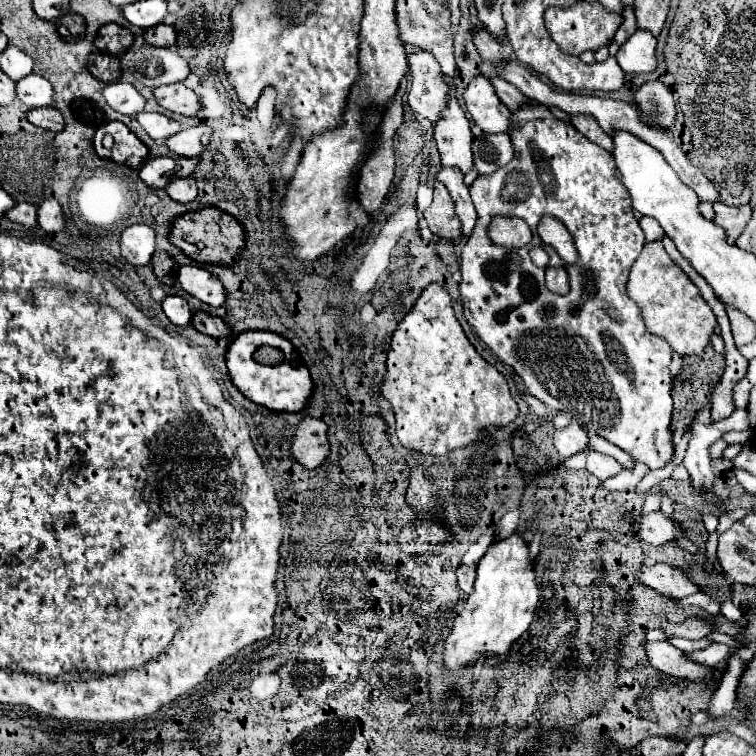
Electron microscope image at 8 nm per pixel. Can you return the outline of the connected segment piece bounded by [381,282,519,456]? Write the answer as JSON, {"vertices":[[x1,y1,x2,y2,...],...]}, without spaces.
{"vertices":[[433,282,429,284,415,306,405,314,393,332,391,350,387,354,387,374,381,384,381,394,391,402,397,422,399,442,415,452,443,456,455,448,467,446,477,440,479,430,487,426,505,426,515,420,519,408,509,394,509,384,503,374,483,360,473,344,467,340,461,324,455,318,449,292]]}

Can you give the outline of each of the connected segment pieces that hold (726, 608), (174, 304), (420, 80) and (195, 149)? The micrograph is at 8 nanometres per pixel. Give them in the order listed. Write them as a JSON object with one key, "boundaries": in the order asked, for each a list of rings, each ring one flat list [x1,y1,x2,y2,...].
{"boundaries":[[[725,600,725,602,723,602,721,614,723,614,727,620,731,620,731,622,737,622,737,620,740,620,741,616,743,616,743,612,741,612,739,608,735,608,731,600]],[[167,296,163,300,163,312,177,326,187,326,193,318,193,312,191,312,187,300,181,296]],[[417,48,409,54,409,94,407,94,409,106,413,112,429,118,435,122,445,108,445,82,441,82,441,68,431,52]],[[201,124,189,130,181,130,175,136,167,138,165,144,169,146,169,150,177,156,183,158,193,158,193,156,201,156,201,152,209,146,209,138,211,138,211,128]]]}

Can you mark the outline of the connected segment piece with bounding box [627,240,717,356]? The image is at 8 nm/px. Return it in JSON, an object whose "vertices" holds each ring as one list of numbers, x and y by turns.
{"vertices":[[659,240,647,242,643,246,627,280,627,296,639,306,647,330,659,338,665,338,673,352,681,356,701,354,709,344,711,334,717,326,717,318,711,306,703,300,699,288,671,260]]}

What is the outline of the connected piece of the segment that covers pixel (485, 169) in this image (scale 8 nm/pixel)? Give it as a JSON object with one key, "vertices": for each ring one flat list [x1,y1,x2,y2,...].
{"vertices":[[481,134,473,140,473,160,479,174,493,174,515,156,509,134]]}

